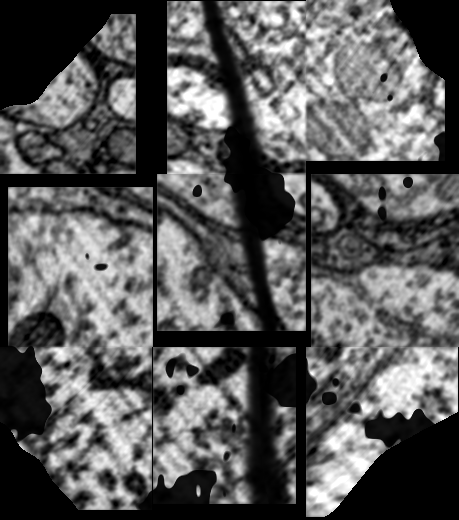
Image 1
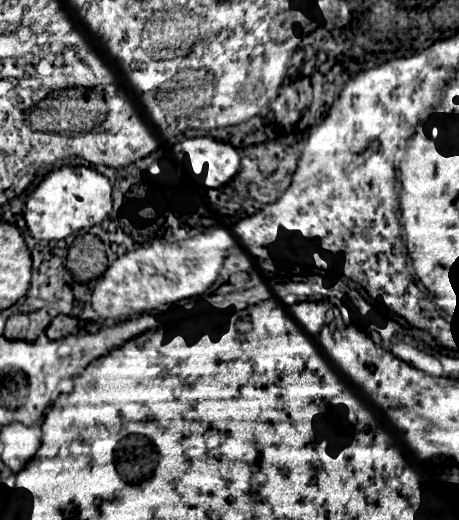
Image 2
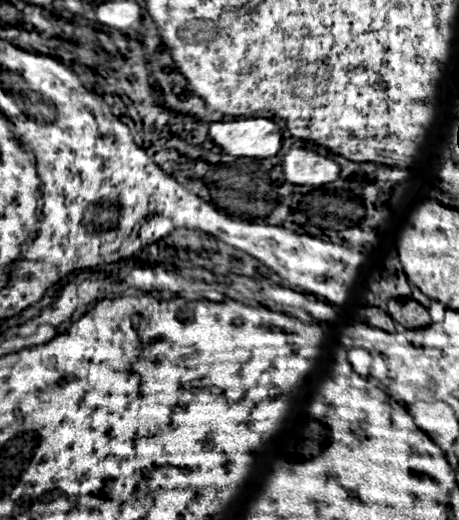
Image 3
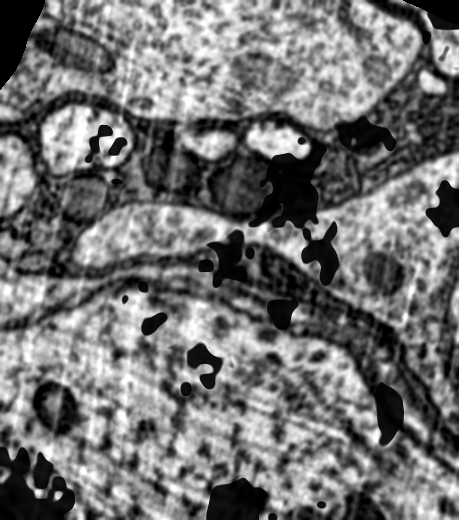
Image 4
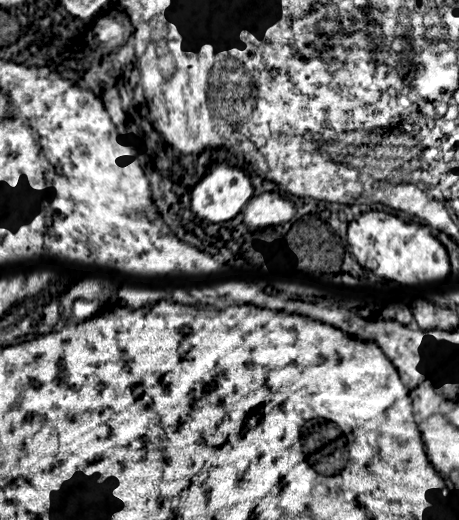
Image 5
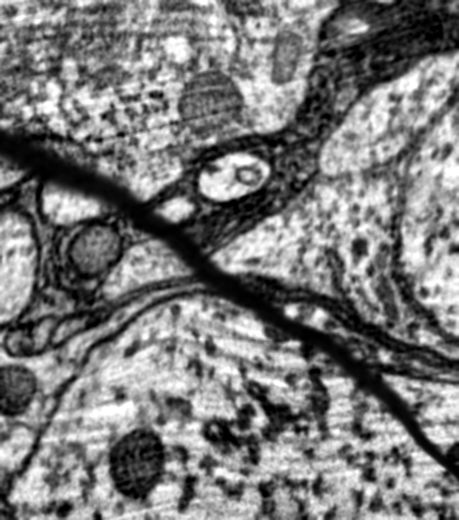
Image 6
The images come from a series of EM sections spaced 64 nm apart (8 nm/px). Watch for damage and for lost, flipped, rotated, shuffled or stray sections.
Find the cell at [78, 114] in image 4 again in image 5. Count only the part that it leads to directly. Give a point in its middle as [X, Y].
[381, 243]

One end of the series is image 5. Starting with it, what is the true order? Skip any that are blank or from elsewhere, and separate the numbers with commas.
5, 6, 1, 2, 4, 3

